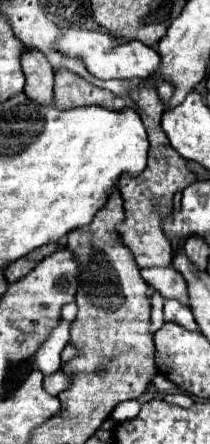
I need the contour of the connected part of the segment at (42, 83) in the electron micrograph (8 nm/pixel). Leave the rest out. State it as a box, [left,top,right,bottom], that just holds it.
[21,49,53,105]

